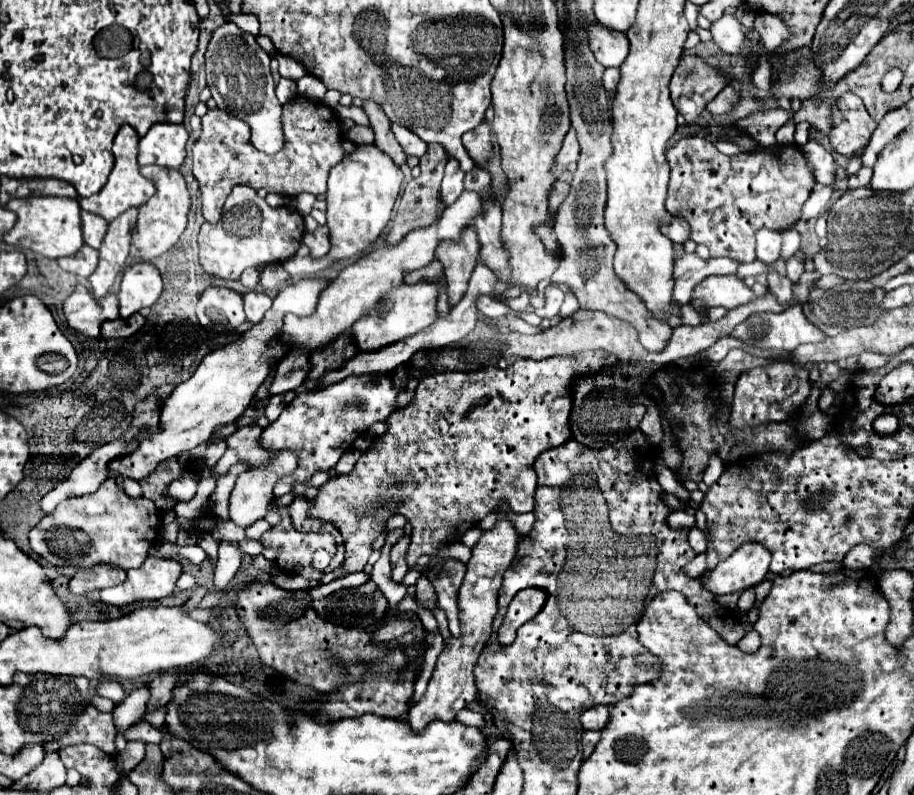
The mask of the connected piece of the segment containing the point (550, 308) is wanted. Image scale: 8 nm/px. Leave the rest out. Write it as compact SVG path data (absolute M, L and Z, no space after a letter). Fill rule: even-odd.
M549 286L549 288L545 290L545 306L543 306L543 308L537 308L537 314L539 314L539 316L549 316L549 318L557 316L563 300L565 300L565 294L563 294L559 288Z

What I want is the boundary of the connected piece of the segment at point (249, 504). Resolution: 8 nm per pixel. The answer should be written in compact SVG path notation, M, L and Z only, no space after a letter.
M275 450L271 454L271 460L263 466L255 466L255 468L249 468L245 470L243 474L239 474L237 482L235 482L235 488L231 492L231 500L229 500L229 516L231 520L237 524L237 526L243 526L247 528L249 524L253 524L255 520L263 518L267 514L267 506L269 502L273 500L273 486L283 478L283 476L289 476L295 472L297 468L297 452L285 452L285 450Z

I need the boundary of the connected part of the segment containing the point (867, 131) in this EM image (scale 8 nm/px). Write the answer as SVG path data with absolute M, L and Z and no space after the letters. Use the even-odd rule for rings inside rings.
M843 94L833 102L833 130L829 134L835 152L853 156L859 148L871 140L875 120L869 116L861 98L855 94Z

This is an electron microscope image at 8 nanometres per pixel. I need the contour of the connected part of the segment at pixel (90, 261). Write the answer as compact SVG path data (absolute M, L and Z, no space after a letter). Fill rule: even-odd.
M85 244L77 254L67 256L67 258L59 258L57 264L65 272L71 272L71 274L75 274L79 278L89 278L97 268L97 258L99 258L99 252Z

